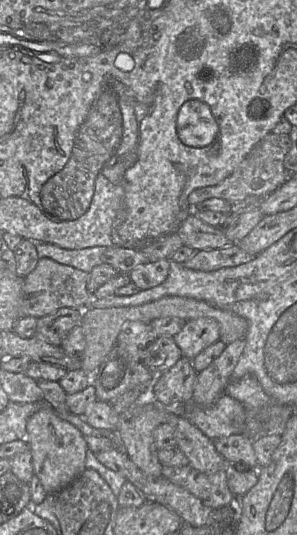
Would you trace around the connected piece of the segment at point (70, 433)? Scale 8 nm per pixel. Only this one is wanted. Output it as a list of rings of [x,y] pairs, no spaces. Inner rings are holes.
[[[51,407],[40,409],[28,419],[25,440],[31,450],[34,474],[47,494],[57,493],[67,487],[86,469],[88,447],[85,437]]]

